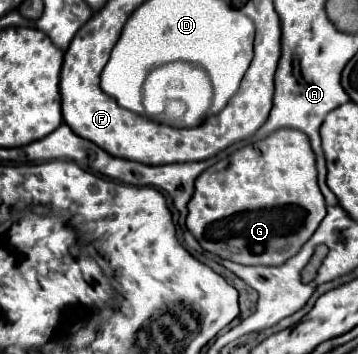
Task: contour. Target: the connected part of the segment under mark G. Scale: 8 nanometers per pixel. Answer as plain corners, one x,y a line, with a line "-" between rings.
280,128
256,144
236,150
226,162
216,162
198,176
194,196
188,202
186,226
204,250
224,260
246,266
280,266
304,246
324,216
326,204
318,188
316,158
308,136
294,128

